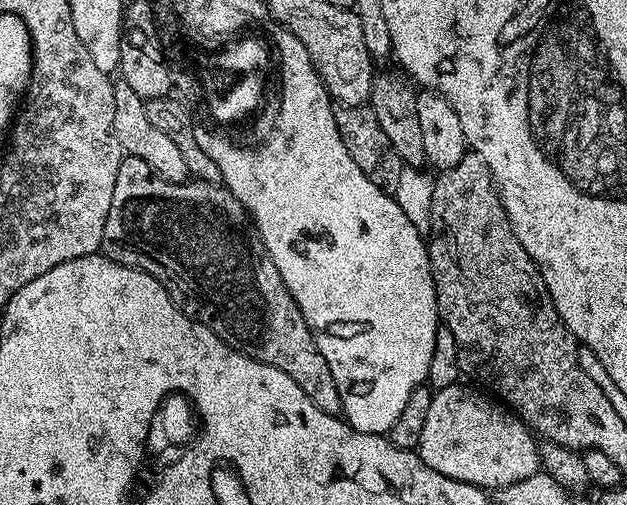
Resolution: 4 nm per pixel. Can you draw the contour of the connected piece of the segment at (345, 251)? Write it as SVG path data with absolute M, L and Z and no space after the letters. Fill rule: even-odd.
M283 28L283 44L289 56L285 60L287 66L288 92L283 105L283 116L279 116L279 136L271 140L271 148L263 148L263 152L231 152L223 140L215 140L215 136L203 136L199 132L197 146L213 158L217 170L221 170L221 183L223 187L230 190L235 195L237 202L247 211L248 217L253 225L254 231L262 240L269 258L273 258L273 266L281 274L289 294L297 302L313 338L317 342L317 350L321 350L321 355L325 357L325 362L329 362L329 370L333 370L333 382L337 382L337 390L341 390L341 402L343 403L343 416L352 428L358 432L378 432L380 434L390 433L393 422L397 422L401 410L405 410L405 402L409 402L409 394L413 390L424 387L427 375L429 374L429 362L433 358L433 342L435 341L435 331L441 327L439 319L439 307L435 305L435 287L433 286L433 274L431 273L431 259L427 253L425 237L401 214L401 206L397 206L394 195L382 192L365 174L361 174L361 166L349 158L349 150L345 150L345 142L341 142L341 134L337 130L335 121L335 108L327 88L321 82L313 62L309 62L309 54L305 54L305 46L289 30Z

